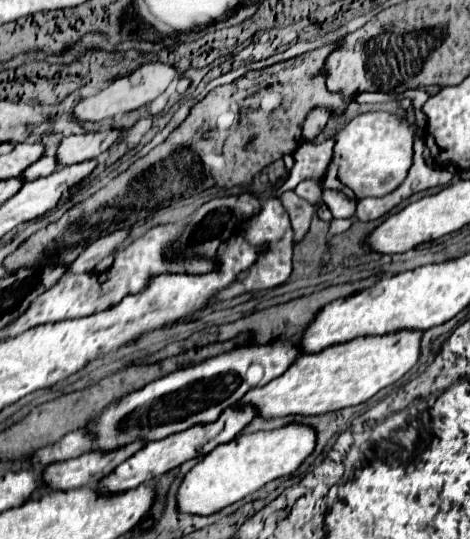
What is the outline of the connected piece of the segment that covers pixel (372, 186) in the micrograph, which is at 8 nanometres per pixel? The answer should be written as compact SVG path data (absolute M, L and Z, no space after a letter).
M389 112L359 114L335 136L333 160L327 168L323 184L317 186L313 180L303 180L295 188L295 192L311 204L321 204L321 186L337 188L353 200L363 200L367 196L385 196L405 180L407 170L411 168L413 138L415 138L415 124L411 124L405 116Z

